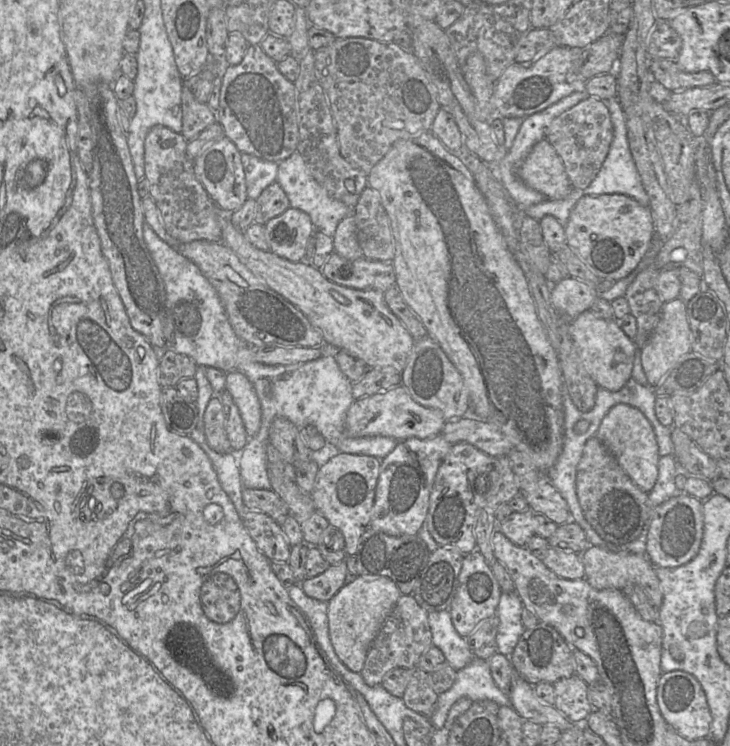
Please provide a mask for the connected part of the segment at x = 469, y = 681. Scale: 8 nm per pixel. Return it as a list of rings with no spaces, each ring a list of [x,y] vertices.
[[[476,657],[457,671],[452,687],[439,694],[436,709],[430,718],[435,729],[445,725],[449,710],[461,698],[491,700],[499,706],[511,706],[508,696],[495,684],[487,660]]]

